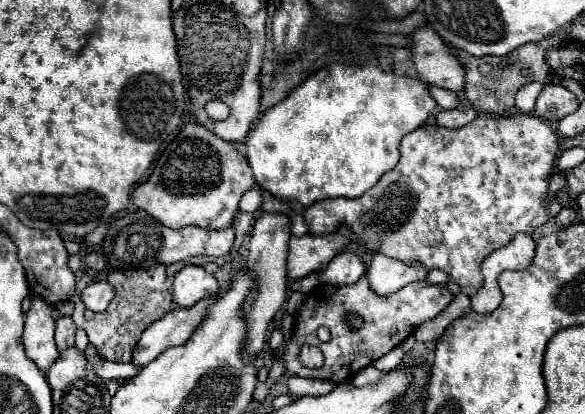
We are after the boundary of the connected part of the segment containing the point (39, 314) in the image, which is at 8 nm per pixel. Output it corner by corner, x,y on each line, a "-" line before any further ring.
36,295
32,297
32,307
26,313
22,339
26,355
38,365
40,371
48,371
58,357
54,345
54,317
52,317
52,305
44,303

